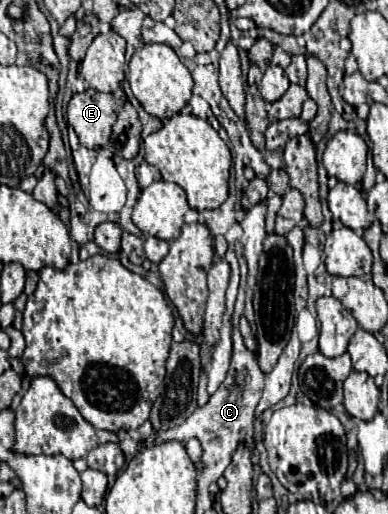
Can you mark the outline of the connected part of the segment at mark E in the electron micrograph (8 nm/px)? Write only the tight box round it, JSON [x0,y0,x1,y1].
[67,89,117,149]

